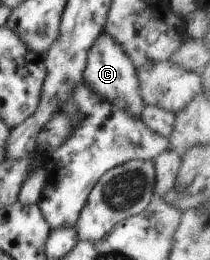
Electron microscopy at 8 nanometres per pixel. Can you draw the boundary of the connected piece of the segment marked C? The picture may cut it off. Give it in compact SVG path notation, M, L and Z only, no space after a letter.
M105 31L98 35L89 47L83 80L90 87L90 93L94 91L102 99L108 99L110 103L114 103L116 109L128 111L132 117L138 117L138 119L142 117L145 103L140 91L137 70L132 65L128 54L124 53L124 49Z

